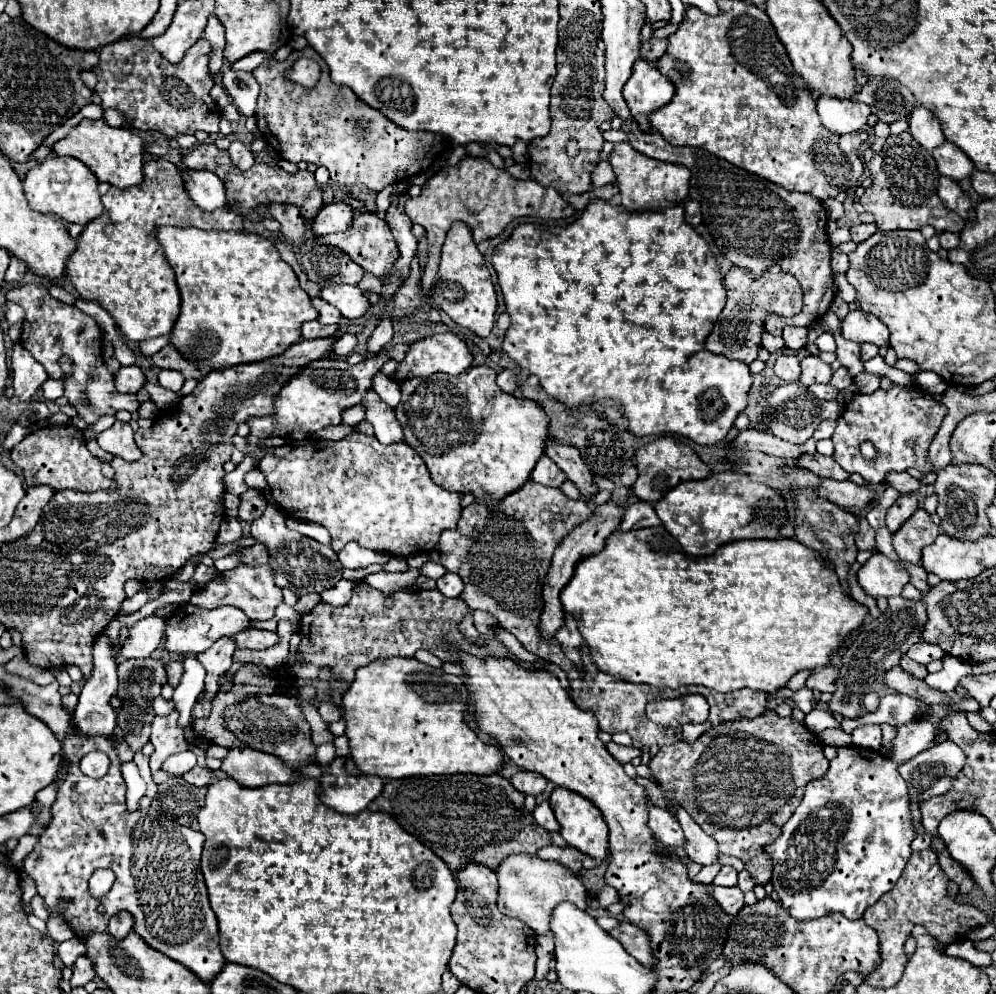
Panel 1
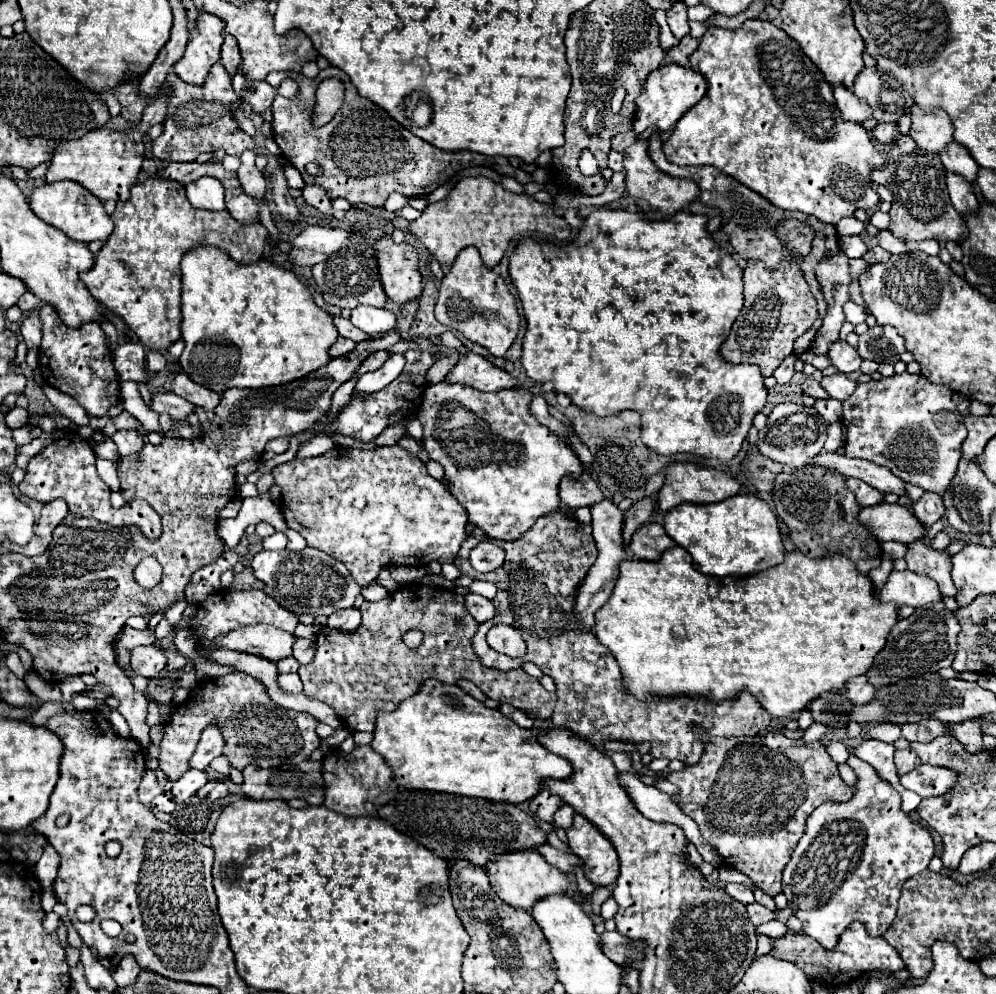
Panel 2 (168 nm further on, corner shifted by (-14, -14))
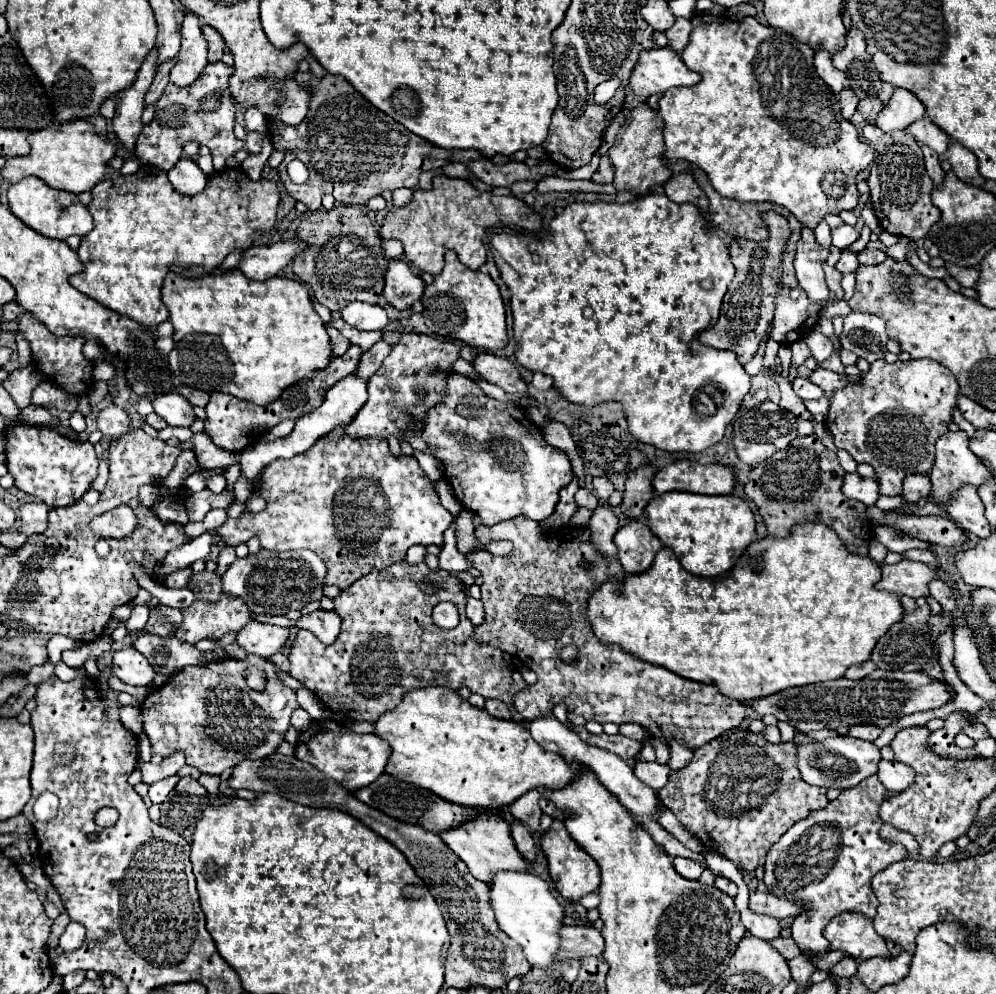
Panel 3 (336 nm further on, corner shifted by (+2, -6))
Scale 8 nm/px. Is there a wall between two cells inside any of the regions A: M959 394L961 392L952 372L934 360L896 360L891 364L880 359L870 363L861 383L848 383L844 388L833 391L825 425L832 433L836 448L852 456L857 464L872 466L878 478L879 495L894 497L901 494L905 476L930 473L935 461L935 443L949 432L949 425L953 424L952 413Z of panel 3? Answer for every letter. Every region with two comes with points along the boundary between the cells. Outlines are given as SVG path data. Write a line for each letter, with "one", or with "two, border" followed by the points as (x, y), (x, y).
A: one

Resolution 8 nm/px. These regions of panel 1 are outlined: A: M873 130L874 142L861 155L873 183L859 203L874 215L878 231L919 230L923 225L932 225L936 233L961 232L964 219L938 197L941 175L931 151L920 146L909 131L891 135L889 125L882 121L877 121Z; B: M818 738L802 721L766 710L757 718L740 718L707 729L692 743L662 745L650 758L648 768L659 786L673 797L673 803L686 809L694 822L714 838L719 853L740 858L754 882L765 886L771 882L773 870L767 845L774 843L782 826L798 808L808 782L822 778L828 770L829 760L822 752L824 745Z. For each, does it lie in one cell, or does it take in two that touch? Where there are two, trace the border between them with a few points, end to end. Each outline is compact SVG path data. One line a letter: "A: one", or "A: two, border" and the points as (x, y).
A: two, border (890, 134), (878, 151), (870, 148)
B: one

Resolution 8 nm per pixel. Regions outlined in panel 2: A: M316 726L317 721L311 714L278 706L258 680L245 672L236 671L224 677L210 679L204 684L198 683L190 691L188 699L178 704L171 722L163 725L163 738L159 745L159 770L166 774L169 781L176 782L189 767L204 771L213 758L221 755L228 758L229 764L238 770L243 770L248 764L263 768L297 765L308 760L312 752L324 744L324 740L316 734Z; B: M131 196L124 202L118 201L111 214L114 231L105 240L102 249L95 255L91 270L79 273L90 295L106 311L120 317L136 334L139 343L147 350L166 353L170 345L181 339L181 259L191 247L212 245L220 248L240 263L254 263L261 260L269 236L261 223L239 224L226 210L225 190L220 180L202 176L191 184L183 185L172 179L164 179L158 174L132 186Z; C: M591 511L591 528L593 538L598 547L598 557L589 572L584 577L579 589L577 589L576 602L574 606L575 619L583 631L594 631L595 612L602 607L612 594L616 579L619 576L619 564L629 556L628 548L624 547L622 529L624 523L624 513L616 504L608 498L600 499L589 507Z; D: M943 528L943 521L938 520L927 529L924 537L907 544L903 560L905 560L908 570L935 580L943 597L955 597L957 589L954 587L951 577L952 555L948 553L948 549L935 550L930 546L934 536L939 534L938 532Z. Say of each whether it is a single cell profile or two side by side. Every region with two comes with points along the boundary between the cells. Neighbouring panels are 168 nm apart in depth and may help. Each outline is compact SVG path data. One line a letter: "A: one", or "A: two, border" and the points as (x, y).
A: two, border (223, 754), (224, 741), (221, 730), (213, 720), (199, 735), (189, 766)
B: two, border (185, 185), (185, 196), (193, 207), (225, 210)
C: one
D: one

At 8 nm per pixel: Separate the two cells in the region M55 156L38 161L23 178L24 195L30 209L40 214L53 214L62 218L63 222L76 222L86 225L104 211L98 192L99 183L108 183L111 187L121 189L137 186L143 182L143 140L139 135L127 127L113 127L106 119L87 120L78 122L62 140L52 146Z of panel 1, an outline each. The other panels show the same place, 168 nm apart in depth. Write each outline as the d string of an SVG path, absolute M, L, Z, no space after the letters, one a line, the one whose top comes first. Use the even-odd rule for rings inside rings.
M106 119L78 122L62 140L52 146L57 156L80 160L96 176L99 183L108 183L121 189L143 182L143 140L127 127L113 127Z
M49 156L32 166L23 178L24 195L30 209L40 214L53 214L63 222L86 225L104 211L98 192L99 181L80 160L64 156Z

